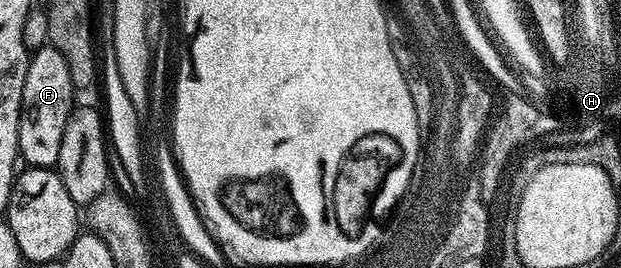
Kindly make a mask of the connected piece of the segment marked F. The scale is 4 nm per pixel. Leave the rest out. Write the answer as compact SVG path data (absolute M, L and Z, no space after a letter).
M50 44L32 51L27 76L23 80L17 141L17 153L26 167L56 167L59 160L59 144L63 142L63 128L67 126L67 116L75 105L73 94L75 87L65 57Z

